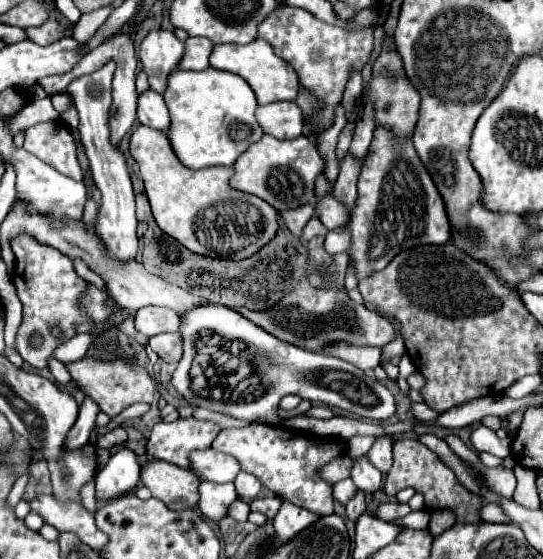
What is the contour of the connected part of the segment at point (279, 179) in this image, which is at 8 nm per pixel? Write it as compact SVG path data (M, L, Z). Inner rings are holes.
M263 134L259 142L249 146L233 164L235 174L229 180L229 186L241 192L255 194L265 202L273 204L277 210L287 210L301 206L301 202L315 202L313 182L323 168L323 160L315 150L315 144L307 136L293 140L277 140L269 134Z

